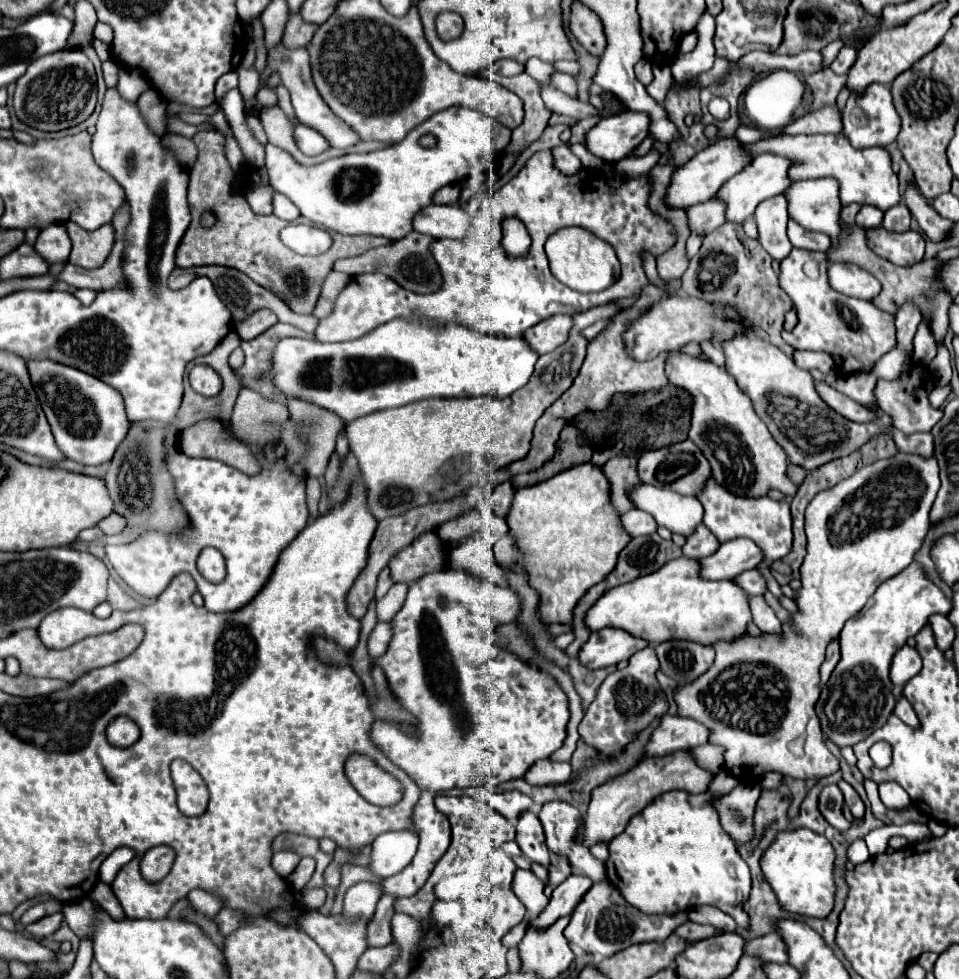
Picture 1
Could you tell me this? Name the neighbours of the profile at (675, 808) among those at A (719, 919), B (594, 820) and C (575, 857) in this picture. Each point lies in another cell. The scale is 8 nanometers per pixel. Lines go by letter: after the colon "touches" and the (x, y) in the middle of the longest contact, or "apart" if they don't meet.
A: touches (715, 907)
B: touches (651, 802)
C: touches (605, 870)

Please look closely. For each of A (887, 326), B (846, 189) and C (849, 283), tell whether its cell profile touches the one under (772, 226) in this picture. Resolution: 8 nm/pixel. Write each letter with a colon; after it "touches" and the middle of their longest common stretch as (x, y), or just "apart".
A: touches (787, 256)
B: apart
C: apart

